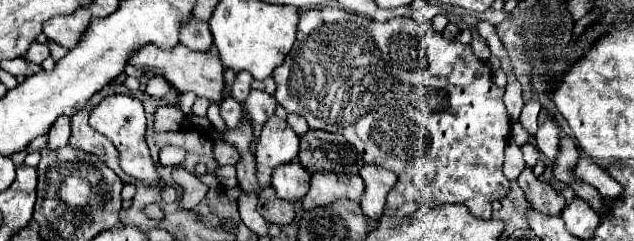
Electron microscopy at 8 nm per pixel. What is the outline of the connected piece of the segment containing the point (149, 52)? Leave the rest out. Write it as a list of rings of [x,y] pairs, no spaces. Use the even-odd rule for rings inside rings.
[[[155,44],[147,46],[147,48],[139,48],[139,52],[135,56],[131,56],[129,60],[131,66],[137,68],[161,68],[165,74],[165,80],[179,92],[191,90],[201,98],[207,98],[211,102],[221,102],[223,96],[223,88],[225,88],[225,80],[223,80],[223,64],[219,60],[217,54],[211,52],[195,52],[183,44],[177,44],[171,50],[163,50],[163,48],[155,48]]]

